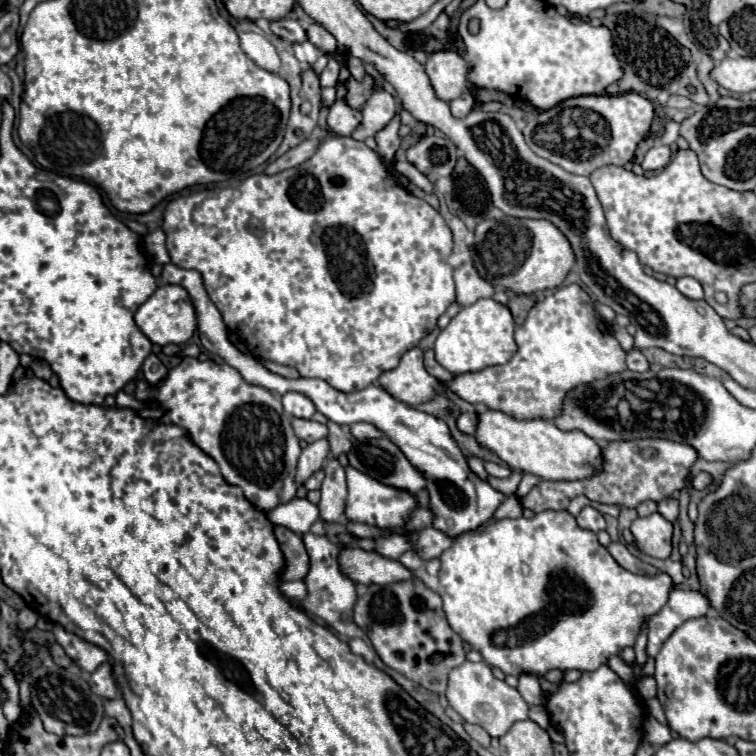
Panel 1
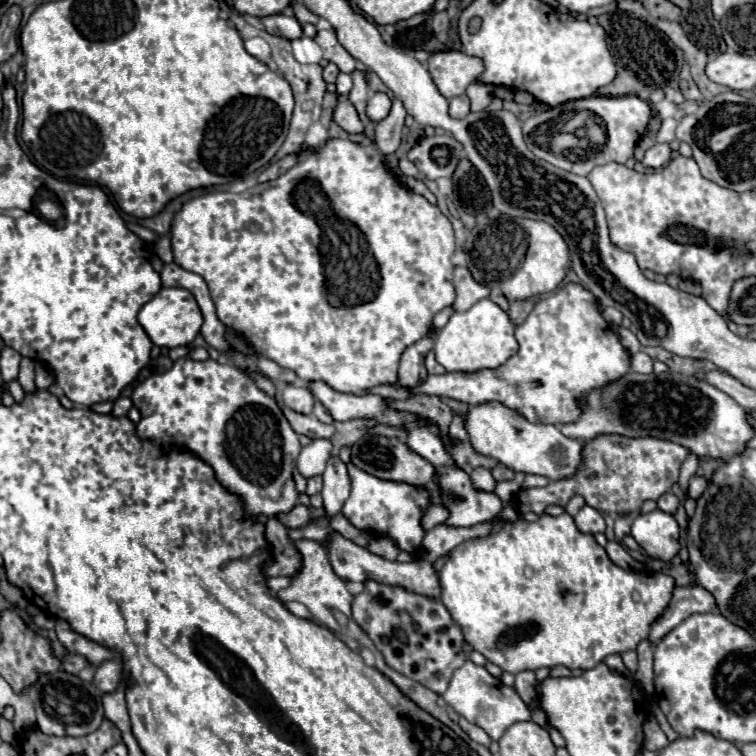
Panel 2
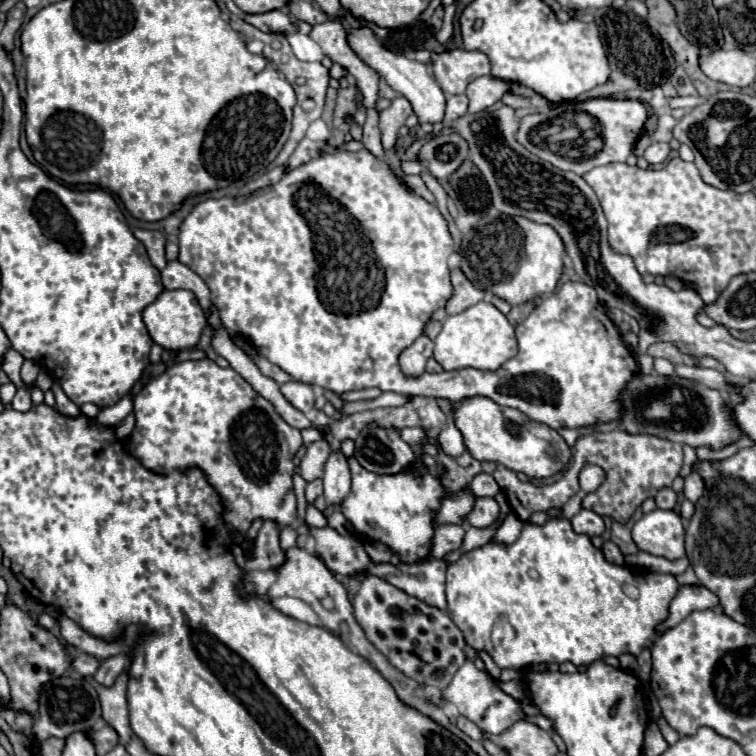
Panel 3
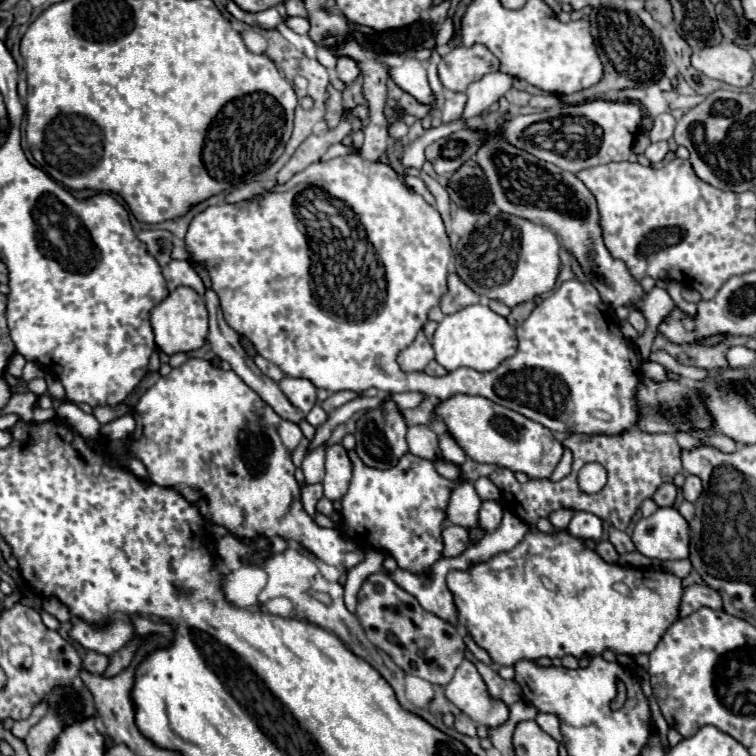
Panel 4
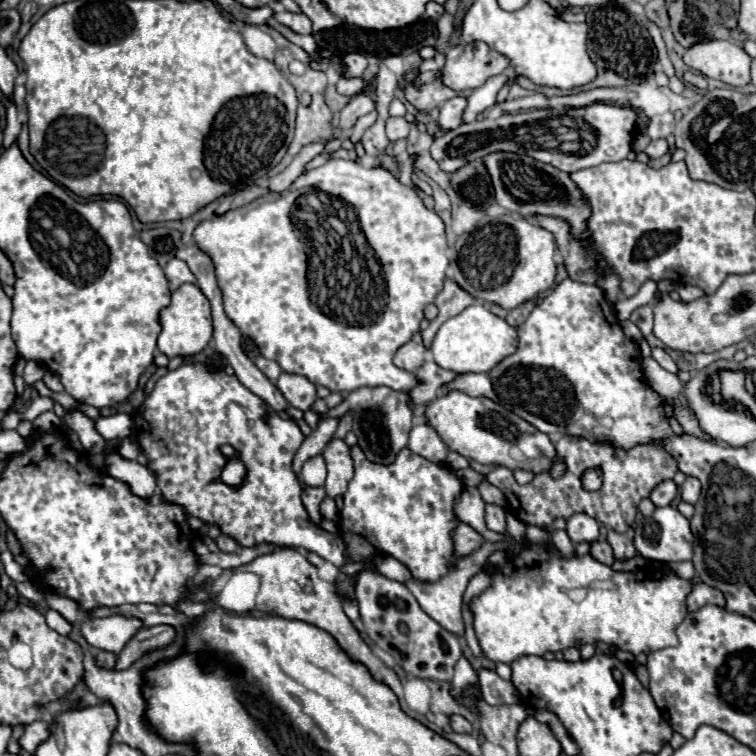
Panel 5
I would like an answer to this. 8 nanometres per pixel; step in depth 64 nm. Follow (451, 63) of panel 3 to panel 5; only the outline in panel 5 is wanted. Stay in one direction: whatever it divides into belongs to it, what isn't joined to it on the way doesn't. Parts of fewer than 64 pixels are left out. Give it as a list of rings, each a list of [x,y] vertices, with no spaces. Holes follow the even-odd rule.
[[[472,42],[450,48],[440,74],[444,86],[464,92],[482,86],[490,76],[502,74],[506,68],[510,68],[506,56],[490,50],[484,42]]]

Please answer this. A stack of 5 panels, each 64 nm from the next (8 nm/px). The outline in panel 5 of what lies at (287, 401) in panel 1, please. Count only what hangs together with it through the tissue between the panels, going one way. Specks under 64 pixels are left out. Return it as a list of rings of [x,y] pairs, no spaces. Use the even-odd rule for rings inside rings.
[[[282,374],[276,382],[284,398],[298,410],[306,412],[312,408],[316,402],[316,386],[304,378],[304,376],[294,376],[294,374]]]

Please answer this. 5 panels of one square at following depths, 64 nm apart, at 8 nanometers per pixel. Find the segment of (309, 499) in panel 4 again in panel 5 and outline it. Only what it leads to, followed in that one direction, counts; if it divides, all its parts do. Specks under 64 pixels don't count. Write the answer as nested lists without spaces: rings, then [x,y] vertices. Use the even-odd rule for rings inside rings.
[[[304,486],[304,490],[302,490],[302,502],[304,502],[304,506],[306,506],[308,514],[310,514],[310,520],[312,520],[314,524],[320,524],[320,520],[322,520],[318,508],[320,508],[320,502],[322,502],[324,498],[326,498],[324,488]]]

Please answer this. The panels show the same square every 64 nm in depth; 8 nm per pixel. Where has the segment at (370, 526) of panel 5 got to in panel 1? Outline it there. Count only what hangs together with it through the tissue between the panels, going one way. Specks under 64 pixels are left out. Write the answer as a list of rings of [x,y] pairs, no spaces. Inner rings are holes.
[[[346,466],[346,484],[348,484],[348,502],[346,502],[346,518],[368,524],[368,526],[378,526],[378,528],[396,528],[396,532],[406,534],[404,522],[408,520],[410,512],[416,508],[416,498],[410,492],[400,492],[398,488],[388,488],[380,484],[378,480],[364,476],[352,466]]]

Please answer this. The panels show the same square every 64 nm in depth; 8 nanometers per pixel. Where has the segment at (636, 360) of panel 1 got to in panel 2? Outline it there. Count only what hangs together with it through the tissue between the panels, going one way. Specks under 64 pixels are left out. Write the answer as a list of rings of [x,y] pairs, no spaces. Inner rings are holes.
[[[637,352],[631,355],[631,369],[641,374],[650,374],[653,372],[653,360],[643,352]]]

